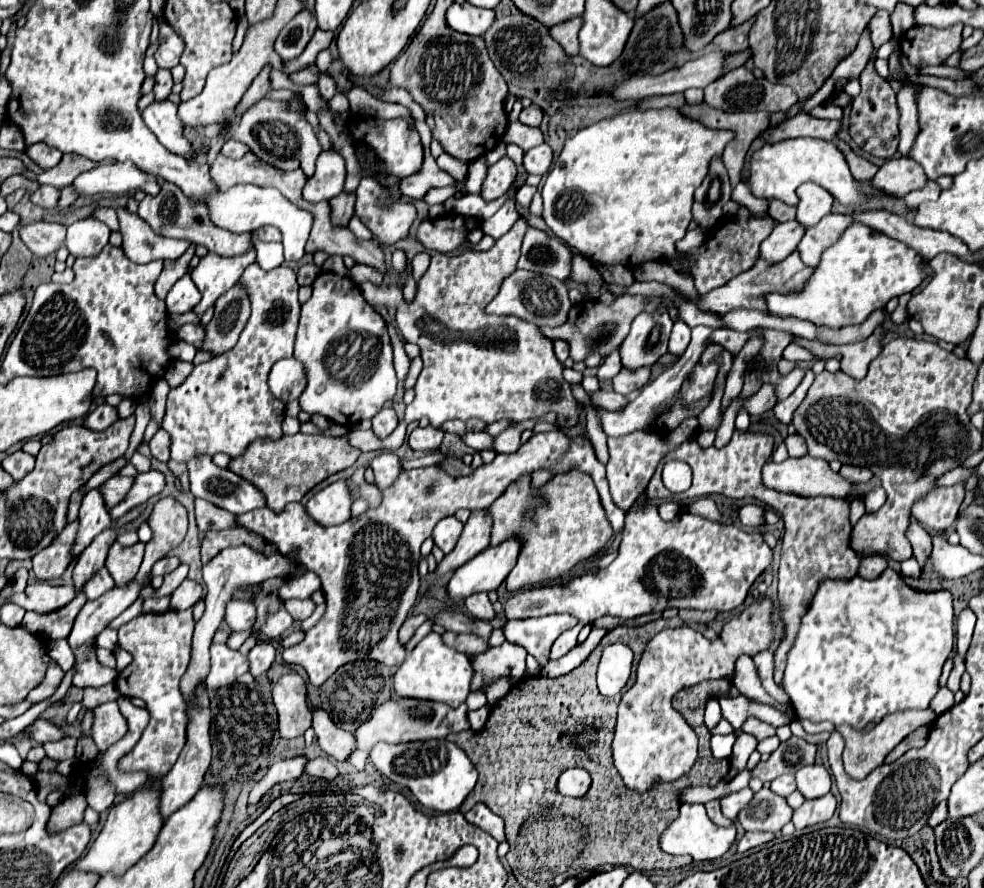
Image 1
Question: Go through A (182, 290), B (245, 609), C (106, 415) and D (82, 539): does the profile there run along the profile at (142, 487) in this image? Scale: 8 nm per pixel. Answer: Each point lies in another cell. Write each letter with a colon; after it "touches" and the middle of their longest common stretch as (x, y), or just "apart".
A: apart
B: apart
C: apart
D: touches (109, 516)

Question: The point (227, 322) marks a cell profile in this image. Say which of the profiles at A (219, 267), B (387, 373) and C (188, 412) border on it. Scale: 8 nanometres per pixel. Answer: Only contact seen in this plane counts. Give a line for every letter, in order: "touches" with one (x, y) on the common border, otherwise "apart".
A: touches (223, 294)
B: apart
C: touches (245, 324)

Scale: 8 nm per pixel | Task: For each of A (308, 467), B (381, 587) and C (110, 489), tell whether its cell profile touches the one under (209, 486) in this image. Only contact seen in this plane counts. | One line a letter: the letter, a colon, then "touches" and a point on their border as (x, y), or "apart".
A: touches (250, 482)
B: touches (250, 511)
C: apart

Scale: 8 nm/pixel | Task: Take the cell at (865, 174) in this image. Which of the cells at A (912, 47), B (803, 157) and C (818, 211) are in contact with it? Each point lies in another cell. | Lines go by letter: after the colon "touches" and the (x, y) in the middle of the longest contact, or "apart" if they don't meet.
A: apart
B: touches (848, 165)
C: apart

